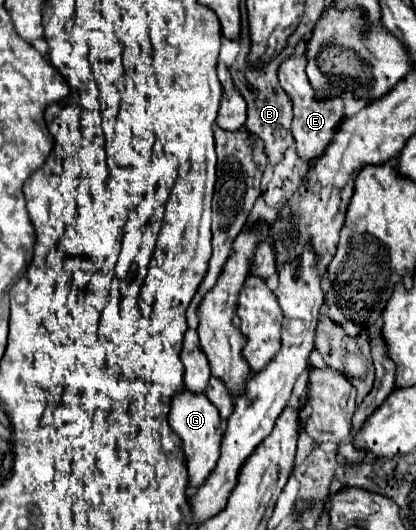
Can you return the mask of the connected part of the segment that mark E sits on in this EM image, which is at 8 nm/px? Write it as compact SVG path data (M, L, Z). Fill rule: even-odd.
M292 55L286 63L282 63L282 67L278 71L278 77L280 77L282 89L286 91L286 95L292 101L292 107L294 107L292 135L294 135L294 141L296 141L298 157L304 159L304 161L314 161L316 157L320 157L324 153L324 149L332 141L340 121L344 119L344 103L338 97L328 99L328 101L316 101L314 99L314 89L312 89L308 77L306 77L304 67L306 67L304 55L300 55L300 57Z

